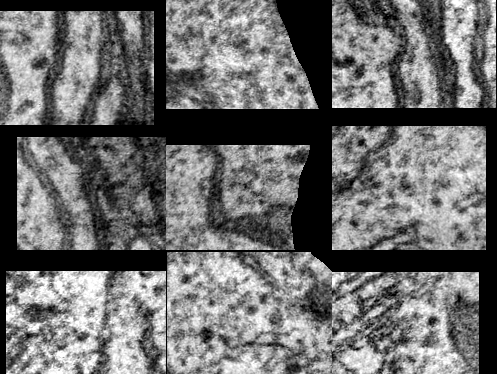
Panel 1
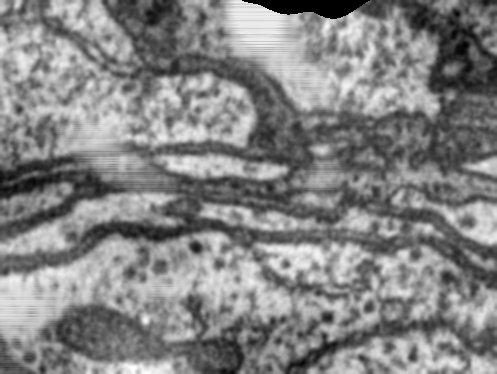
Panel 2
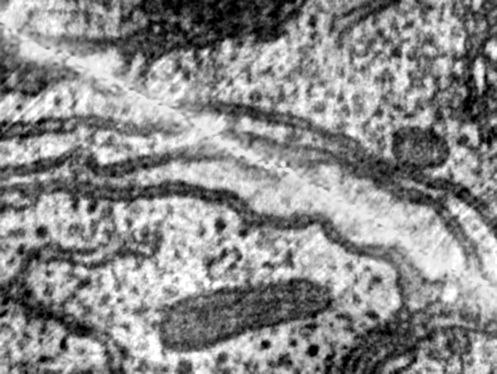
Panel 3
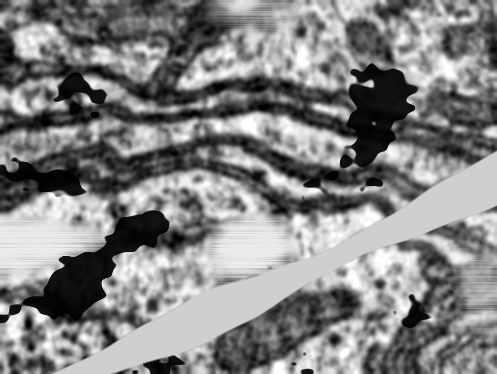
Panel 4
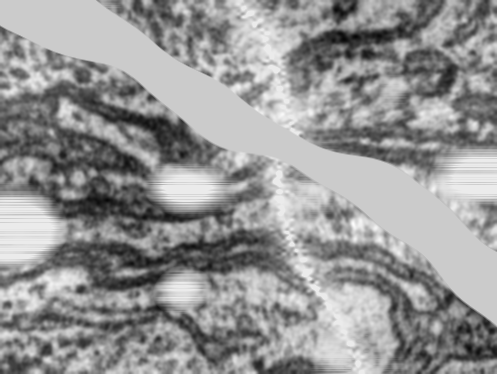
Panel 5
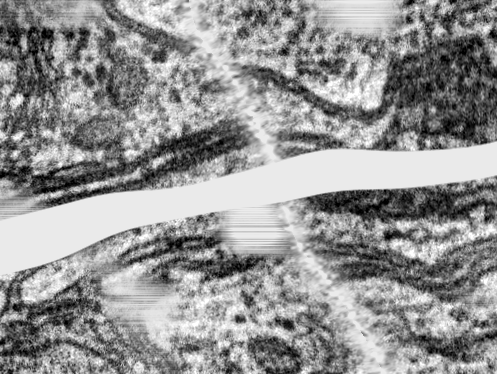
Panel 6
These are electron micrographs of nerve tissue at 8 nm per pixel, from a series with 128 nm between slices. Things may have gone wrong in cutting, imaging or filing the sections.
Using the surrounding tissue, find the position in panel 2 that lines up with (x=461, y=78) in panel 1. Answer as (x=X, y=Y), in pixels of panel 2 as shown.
(x=150, y=167)

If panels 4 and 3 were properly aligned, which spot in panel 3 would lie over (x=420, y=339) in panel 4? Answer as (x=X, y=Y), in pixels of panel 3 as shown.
(x=366, y=345)

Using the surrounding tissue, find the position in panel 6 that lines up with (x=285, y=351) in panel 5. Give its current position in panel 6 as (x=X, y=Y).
(x=266, y=316)

